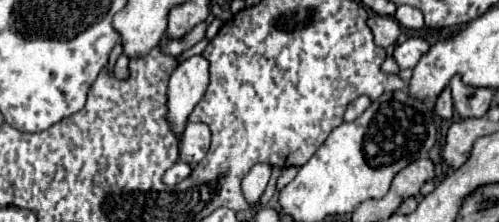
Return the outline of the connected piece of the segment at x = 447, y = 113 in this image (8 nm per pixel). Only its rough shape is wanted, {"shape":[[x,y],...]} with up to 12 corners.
{"shape":[[446,88],[434,106],[434,112],[450,120],[454,104],[450,88]]}

